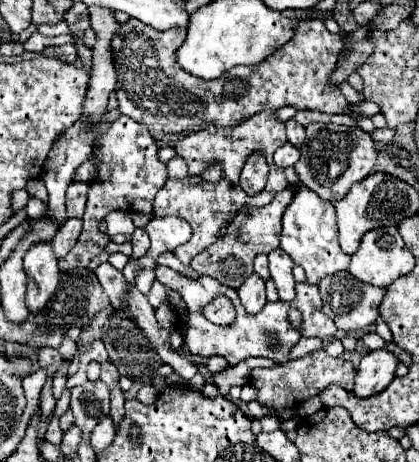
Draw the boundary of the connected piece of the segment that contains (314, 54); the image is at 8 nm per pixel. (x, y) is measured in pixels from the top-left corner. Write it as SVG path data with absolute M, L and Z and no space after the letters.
M130 18L126 24L122 24L122 34L114 38L114 64L118 66L118 102L120 112L136 122L142 122L152 138L174 142L182 140L194 130L202 130L210 124L214 126L238 126L246 118L262 112L262 110L278 110L282 106L294 106L298 110L318 110L326 114L348 114L352 118L358 118L360 114L348 112L348 102L342 96L340 90L334 90L330 86L330 70L334 70L334 62L344 48L340 34L330 34L322 20L306 20L300 22L294 38L286 42L282 48L274 50L266 60L262 60L258 66L236 66L232 70L226 70L216 80L204 80L198 76L188 74L178 62L176 62L176 50L182 46L186 38L184 28L173 28L164 32L156 31L150 25L140 22L136 18Z

